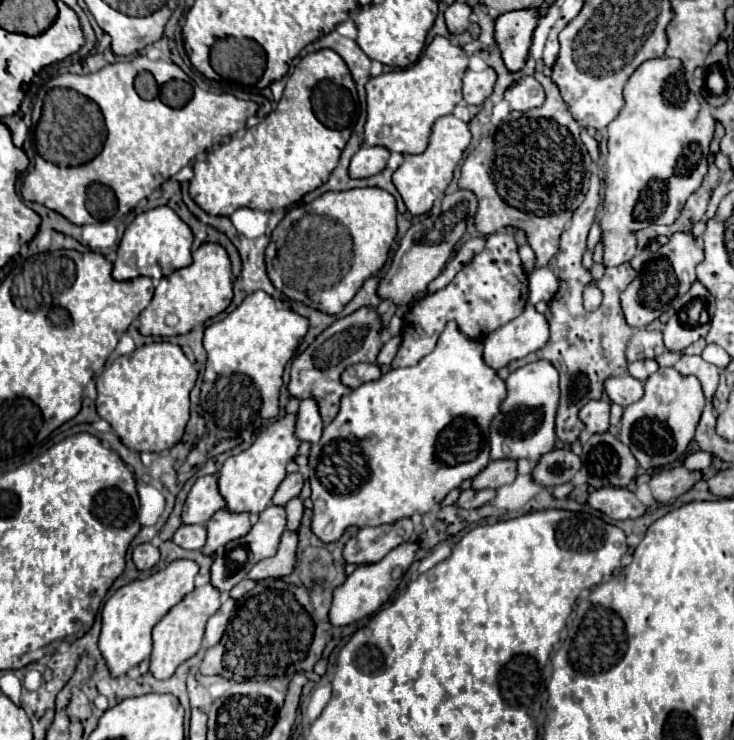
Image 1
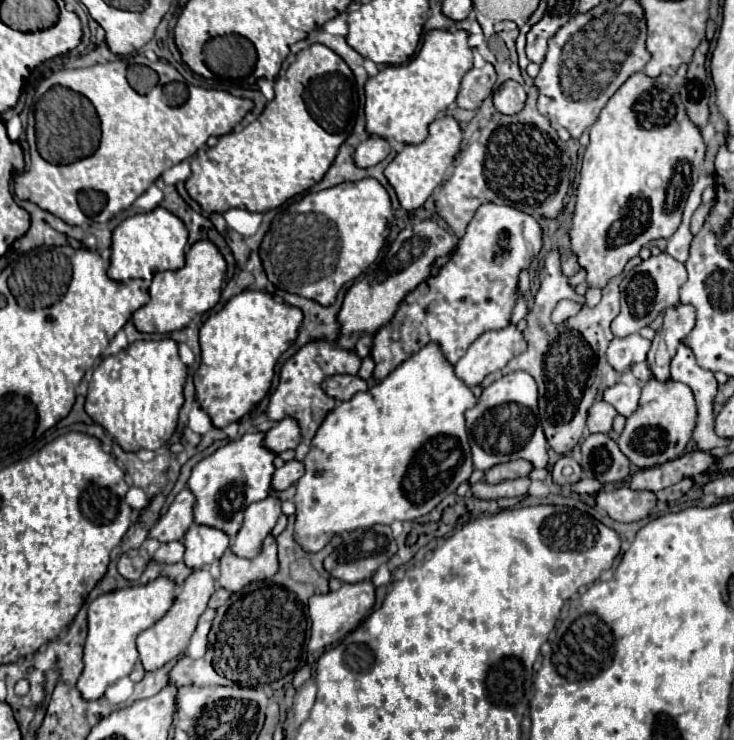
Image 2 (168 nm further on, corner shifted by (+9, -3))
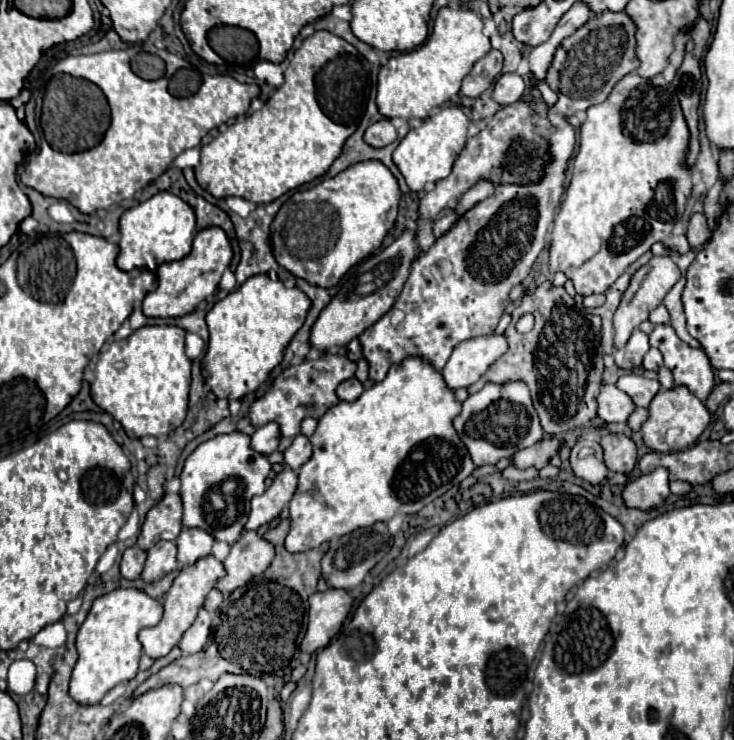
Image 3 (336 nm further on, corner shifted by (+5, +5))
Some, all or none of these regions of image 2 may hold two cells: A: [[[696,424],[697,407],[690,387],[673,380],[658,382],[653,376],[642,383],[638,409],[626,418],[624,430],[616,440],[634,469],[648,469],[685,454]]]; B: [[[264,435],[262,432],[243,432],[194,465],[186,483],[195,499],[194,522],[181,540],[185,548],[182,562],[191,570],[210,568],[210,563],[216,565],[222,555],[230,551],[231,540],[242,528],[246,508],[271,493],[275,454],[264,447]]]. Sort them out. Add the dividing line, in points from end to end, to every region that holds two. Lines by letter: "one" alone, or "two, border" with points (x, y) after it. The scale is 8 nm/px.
A: one
B: two, border (193, 524), (205, 524), (208, 527), (219, 528), (230, 540)

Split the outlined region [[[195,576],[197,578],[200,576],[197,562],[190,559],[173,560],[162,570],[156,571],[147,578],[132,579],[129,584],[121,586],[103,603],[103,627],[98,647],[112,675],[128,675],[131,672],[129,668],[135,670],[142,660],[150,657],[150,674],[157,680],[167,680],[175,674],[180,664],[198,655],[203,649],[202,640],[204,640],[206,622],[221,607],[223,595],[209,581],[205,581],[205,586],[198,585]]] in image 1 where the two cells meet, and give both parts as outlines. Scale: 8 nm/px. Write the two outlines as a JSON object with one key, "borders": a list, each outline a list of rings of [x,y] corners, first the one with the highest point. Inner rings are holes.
{"borders":[[[[177,559],[164,566],[162,570],[142,580],[134,578],[103,603],[102,628],[98,647],[112,675],[128,675],[138,664],[151,656],[153,648],[152,631],[159,620],[175,606],[183,597],[198,585],[200,567],[190,559]]],[[[205,581],[205,586],[197,585],[195,590],[183,597],[179,604],[175,604],[158,624],[153,628],[152,639],[153,648],[150,656],[150,674],[157,680],[167,680],[171,678],[178,666],[189,658],[198,655],[203,649],[206,622],[213,616],[222,604],[222,593],[219,593],[209,581]]]]}

